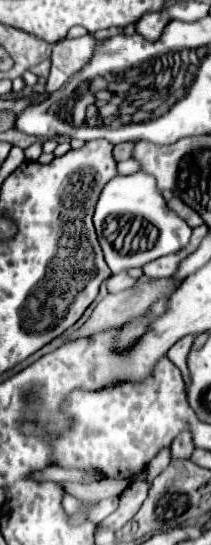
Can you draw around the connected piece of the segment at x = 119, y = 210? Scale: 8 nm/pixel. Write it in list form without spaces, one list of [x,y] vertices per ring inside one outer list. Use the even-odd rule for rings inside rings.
[[[136,172],[130,176],[114,176],[100,192],[100,198],[96,202],[96,210],[94,210],[94,226],[96,226],[96,234],[98,234],[98,242],[102,246],[106,264],[110,266],[112,274],[124,272],[128,268],[136,268],[142,266],[146,262],[152,262],[160,256],[168,256],[168,254],[176,254],[182,248],[186,248],[190,244],[190,236],[192,236],[192,228],[188,224],[184,224],[184,220],[180,220],[168,206],[166,200],[162,198],[160,190],[156,188],[156,180],[152,180],[152,176],[144,174],[144,172]],[[122,222],[146,222],[146,228],[156,228],[158,234],[154,238],[154,244],[150,244],[146,250],[138,250],[132,254],[120,254],[114,246],[114,238],[112,234],[118,232],[118,224]]]

